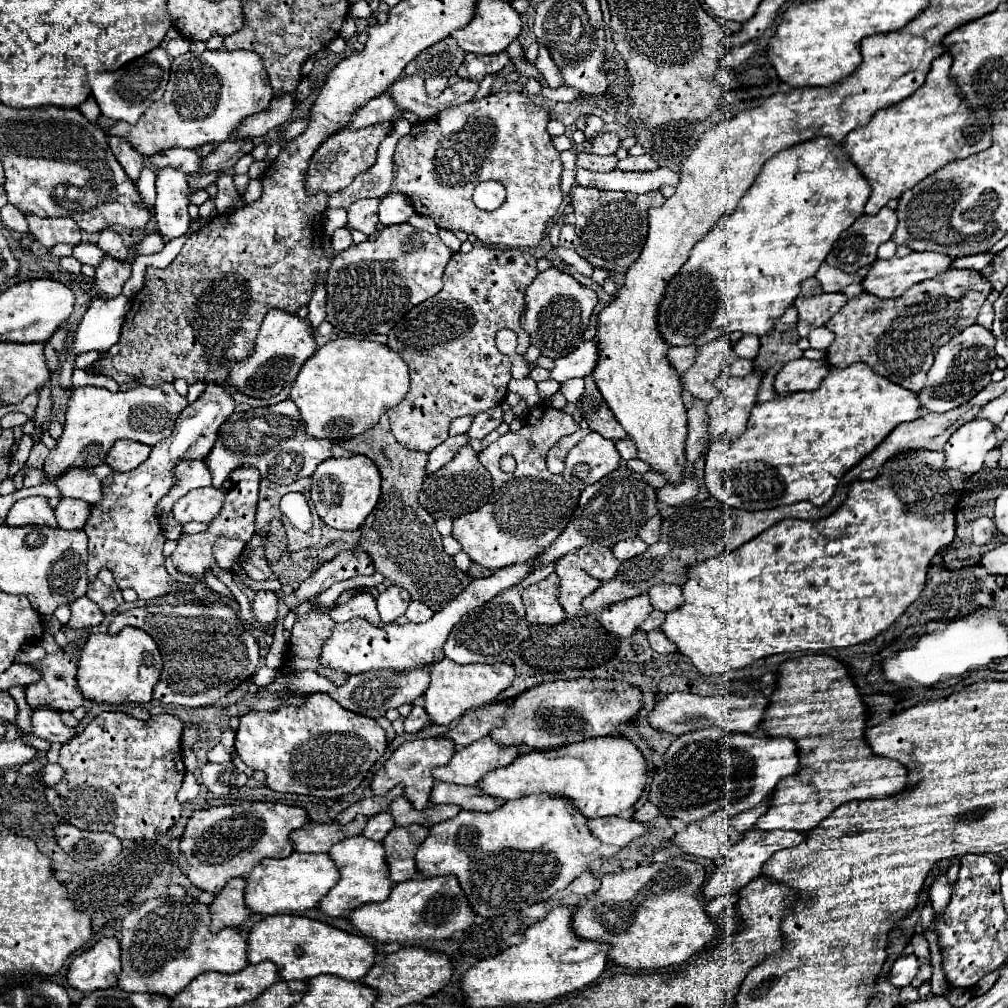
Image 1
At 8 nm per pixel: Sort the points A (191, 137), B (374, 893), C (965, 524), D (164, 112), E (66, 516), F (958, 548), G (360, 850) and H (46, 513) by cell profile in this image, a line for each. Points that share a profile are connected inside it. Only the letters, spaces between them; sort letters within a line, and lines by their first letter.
A D
B G
C F
E
H

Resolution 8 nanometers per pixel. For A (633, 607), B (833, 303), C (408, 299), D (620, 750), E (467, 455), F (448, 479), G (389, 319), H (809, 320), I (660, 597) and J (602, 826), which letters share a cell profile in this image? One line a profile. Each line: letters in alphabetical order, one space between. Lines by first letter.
A
B H
C G
D
E F
I
J

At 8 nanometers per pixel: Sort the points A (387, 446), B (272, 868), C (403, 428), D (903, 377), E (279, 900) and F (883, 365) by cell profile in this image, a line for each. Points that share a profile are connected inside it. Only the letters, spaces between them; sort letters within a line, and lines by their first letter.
A
B E
C
D F

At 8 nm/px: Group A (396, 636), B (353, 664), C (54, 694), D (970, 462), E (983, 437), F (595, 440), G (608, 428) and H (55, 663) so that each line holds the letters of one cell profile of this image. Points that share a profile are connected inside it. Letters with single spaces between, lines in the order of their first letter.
A B
C H
D E
F
G

